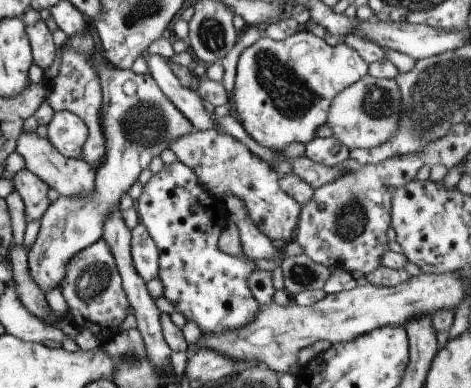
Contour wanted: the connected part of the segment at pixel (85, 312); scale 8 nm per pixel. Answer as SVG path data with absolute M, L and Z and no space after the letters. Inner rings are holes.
M104 239L76 253L70 259L70 263L66 265L66 275L59 288L68 305L68 313L64 316L66 321L70 321L80 331L84 328L94 331L99 340L104 339L102 335L106 335L106 329L108 333L110 331L118 333L121 322L128 315L129 303L122 289L122 277L120 277L118 265Z

